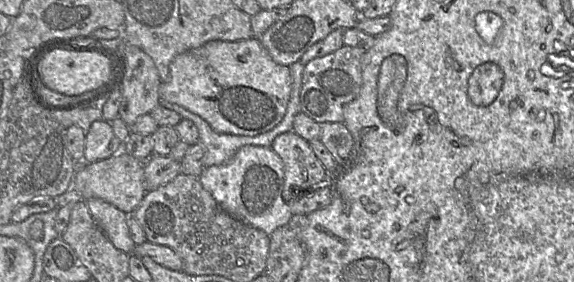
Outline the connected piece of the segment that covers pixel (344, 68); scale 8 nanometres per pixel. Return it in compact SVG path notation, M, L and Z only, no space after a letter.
M343 45L336 51L309 61L303 70L300 92L301 113L318 124L344 121L344 109L359 94L362 84L361 49Z

